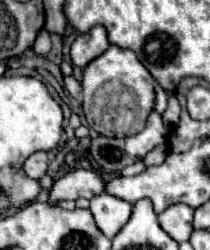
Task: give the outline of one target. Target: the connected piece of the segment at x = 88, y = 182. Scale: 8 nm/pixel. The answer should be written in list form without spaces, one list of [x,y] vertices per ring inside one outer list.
[[[76,168],[66,172],[62,178],[54,182],[54,188],[50,192],[48,202],[56,204],[58,200],[76,200],[76,198],[92,198],[106,192],[106,180],[86,168]]]

